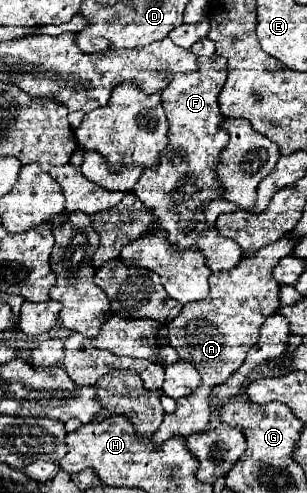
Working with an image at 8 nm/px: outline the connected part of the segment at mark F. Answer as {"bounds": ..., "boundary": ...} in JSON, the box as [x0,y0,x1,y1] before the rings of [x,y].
{"bounds":[134,55,242,271],"boundary":[[[220,55],[200,57],[200,69],[196,73],[178,73],[168,89],[162,91],[162,103],[166,117],[170,121],[168,147],[160,157],[156,169],[144,169],[138,183],[134,185],[134,195],[142,205],[154,215],[152,229],[146,233],[162,231],[176,251],[196,247],[204,253],[206,265],[212,271],[226,271],[238,265],[242,249],[234,245],[232,239],[220,237],[214,227],[206,223],[204,209],[214,199],[224,199],[222,185],[216,177],[218,155],[228,143],[228,133],[220,129],[222,113],[218,107],[218,95],[226,81],[226,61]]]}

